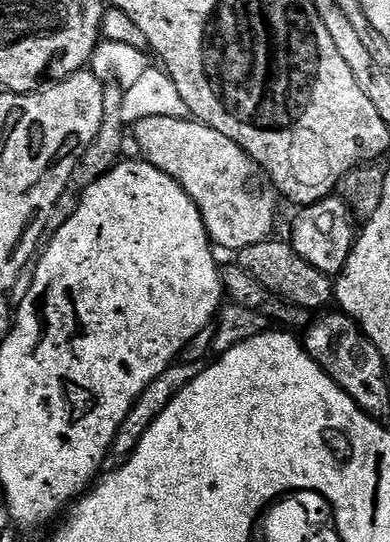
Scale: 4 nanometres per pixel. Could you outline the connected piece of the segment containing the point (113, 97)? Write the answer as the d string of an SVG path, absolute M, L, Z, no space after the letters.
M112 79L103 84L102 90L104 91L103 118L101 119L100 129L97 131L97 137L86 148L81 159L77 161L72 175L69 176L69 181L66 184L64 192L61 193L56 201L56 207L52 207L52 211L49 212L48 220L45 224L45 231L40 235L40 239L38 240L39 248L46 248L56 231L60 231L60 227L64 227L64 223L78 210L79 199L82 197L83 191L87 190L97 179L106 175L108 170L118 164L123 156L124 131L126 131L126 124L123 119L123 95L125 89L117 81Z

